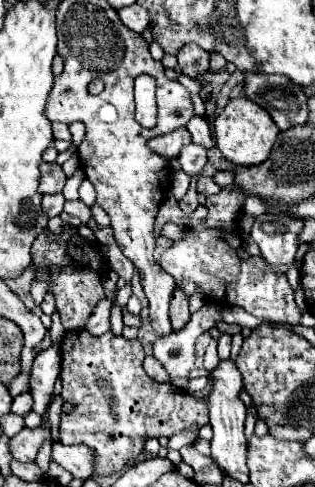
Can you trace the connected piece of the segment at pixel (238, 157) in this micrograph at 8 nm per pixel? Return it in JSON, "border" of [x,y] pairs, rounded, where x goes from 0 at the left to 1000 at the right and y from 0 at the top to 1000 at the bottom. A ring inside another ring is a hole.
{"border":[[[784,199],[727,203],[714,224],[683,240],[676,257],[683,257],[695,310],[708,314],[714,326],[727,326],[752,339],[822,339],[822,335],[835,335],[854,322],[860,302],[886,277],[886,265],[867,253],[860,236]]]}

